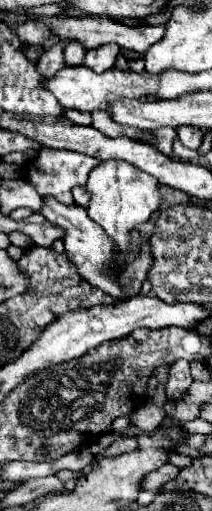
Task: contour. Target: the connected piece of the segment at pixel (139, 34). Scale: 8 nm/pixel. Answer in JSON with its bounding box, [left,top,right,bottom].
[39,16,165,54]

